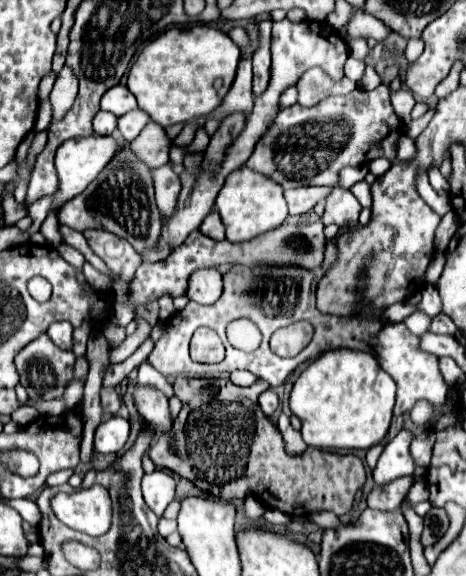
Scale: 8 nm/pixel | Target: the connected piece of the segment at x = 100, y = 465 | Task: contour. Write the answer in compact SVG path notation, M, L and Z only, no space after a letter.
M98 452L92 454L92 466L94 466L96 470L106 470L114 460L116 460L115 454L103 455Z

